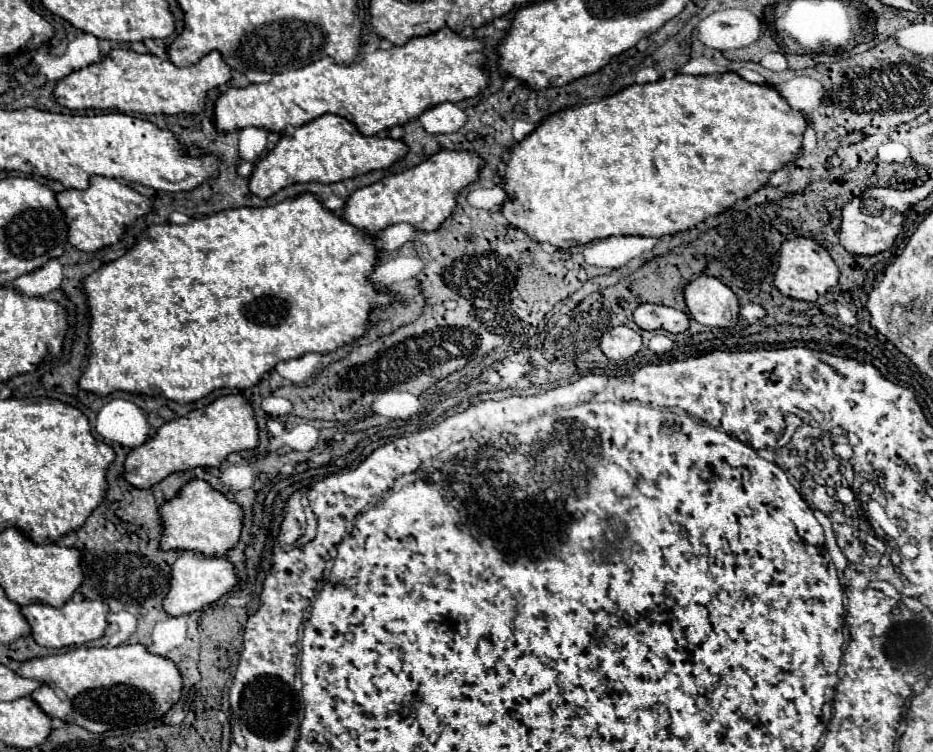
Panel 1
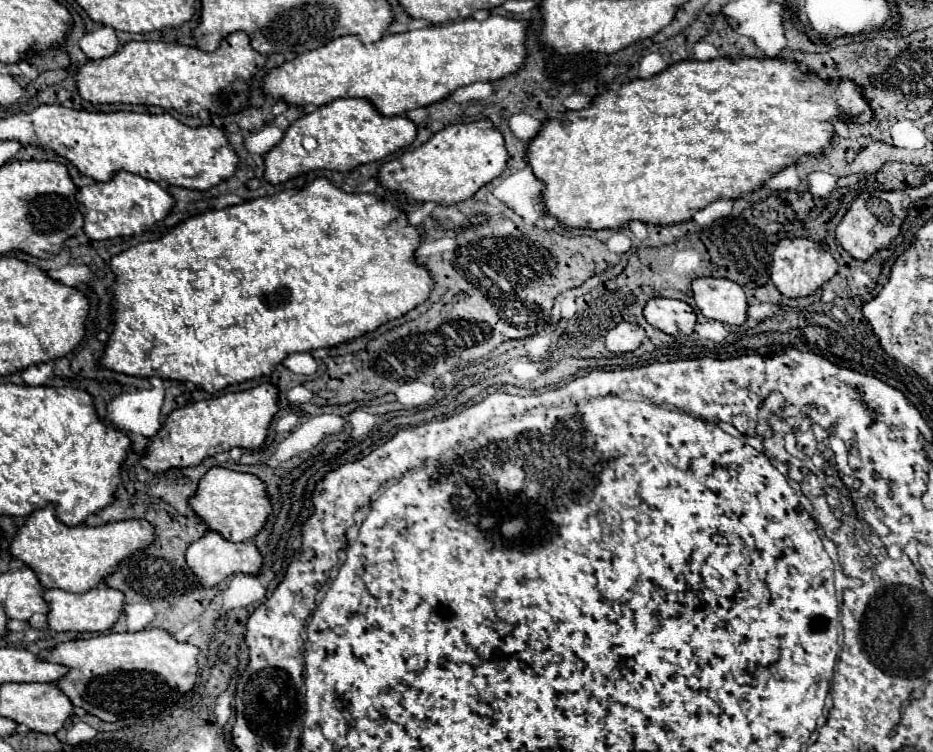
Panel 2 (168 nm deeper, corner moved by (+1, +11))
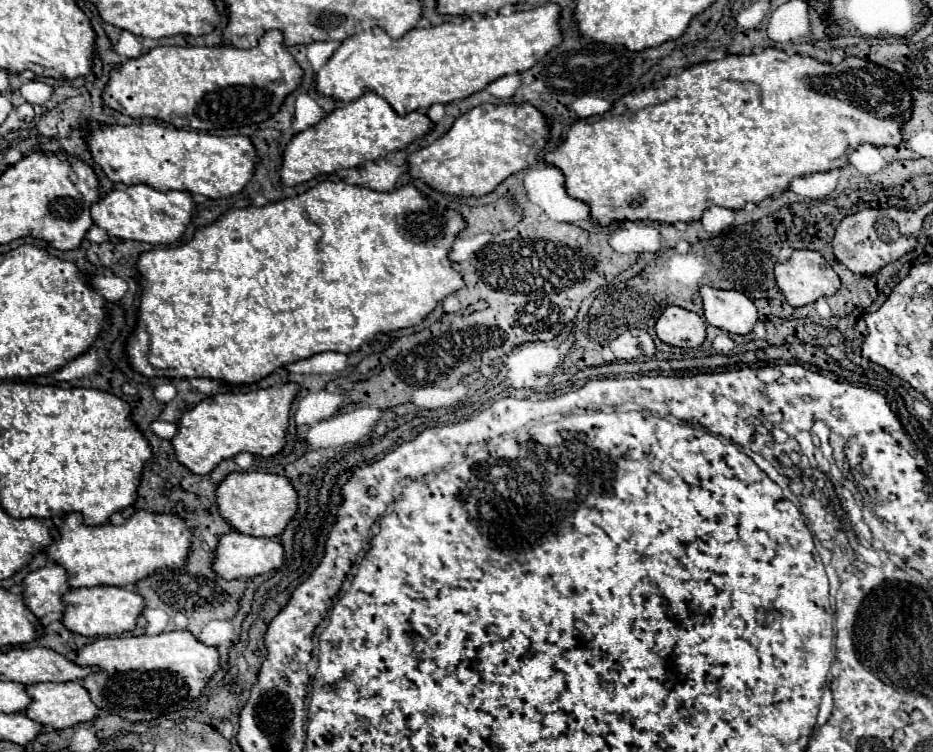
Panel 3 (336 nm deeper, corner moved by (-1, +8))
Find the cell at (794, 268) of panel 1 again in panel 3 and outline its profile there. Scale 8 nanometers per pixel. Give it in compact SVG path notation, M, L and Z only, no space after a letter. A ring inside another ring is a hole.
M794 250L786 262L774 268L776 284L790 306L806 306L840 288L838 274L830 264L812 250Z

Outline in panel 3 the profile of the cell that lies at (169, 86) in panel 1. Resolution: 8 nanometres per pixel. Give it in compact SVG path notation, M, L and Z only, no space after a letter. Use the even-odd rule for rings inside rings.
M270 30L260 38L256 48L238 50L228 46L198 48L198 46L156 46L140 58L130 58L110 72L110 80L102 90L102 100L106 106L128 114L134 118L156 118L164 120L176 128L194 128L194 130L220 130L220 128L242 128L250 124L260 124L278 112L284 98L298 88L302 80L302 70L294 62L292 54L282 48L282 34Z

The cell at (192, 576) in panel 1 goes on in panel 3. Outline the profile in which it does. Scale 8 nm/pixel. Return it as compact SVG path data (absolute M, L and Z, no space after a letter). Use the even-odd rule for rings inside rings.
M230 530L218 540L218 548L216 548L214 560L210 562L210 568L216 572L218 578L224 578L224 580L254 578L270 570L276 570L282 564L282 560L284 560L284 550L276 538L254 538L254 536L246 536L236 530Z

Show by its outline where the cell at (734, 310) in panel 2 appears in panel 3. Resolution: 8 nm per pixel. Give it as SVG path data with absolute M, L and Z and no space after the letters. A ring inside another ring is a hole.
M702 286L700 296L704 302L704 318L708 324L730 334L752 332L752 326L758 320L758 310L742 292Z

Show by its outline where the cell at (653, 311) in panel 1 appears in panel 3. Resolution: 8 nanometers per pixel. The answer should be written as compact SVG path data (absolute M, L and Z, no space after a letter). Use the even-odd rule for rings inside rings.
M668 306L662 316L656 320L656 334L662 342L670 346L700 346L706 338L704 320L680 306Z

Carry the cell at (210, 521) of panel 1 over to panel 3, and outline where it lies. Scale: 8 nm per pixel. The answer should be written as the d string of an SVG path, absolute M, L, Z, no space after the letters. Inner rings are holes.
M232 472L216 486L216 504L220 516L236 530L248 536L280 536L288 520L296 514L296 490L284 476L264 472Z

